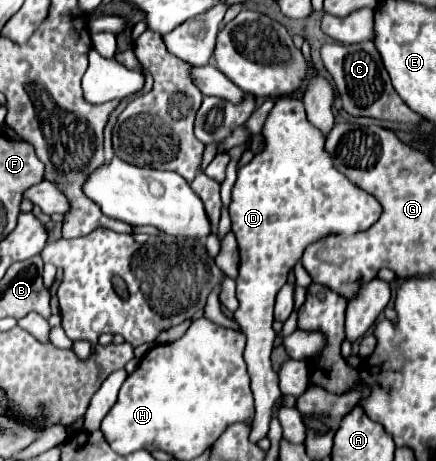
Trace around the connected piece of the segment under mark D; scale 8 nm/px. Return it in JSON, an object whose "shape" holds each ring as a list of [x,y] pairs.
{"shape":[[[290,94],[276,98],[264,122],[262,136],[264,150],[238,170],[228,206],[232,232],[240,248],[236,278],[236,298],[240,306],[234,312],[234,320],[248,336],[244,360],[248,364],[256,408],[254,428],[250,432],[250,442],[254,444],[268,434],[272,406],[282,396],[270,366],[270,352],[276,338],[272,330],[274,298],[286,284],[288,272],[302,258],[306,246],[330,234],[346,236],[368,230],[382,214],[382,206],[376,198],[334,170],[332,156],[324,148],[326,134],[308,122],[300,98]]]}

